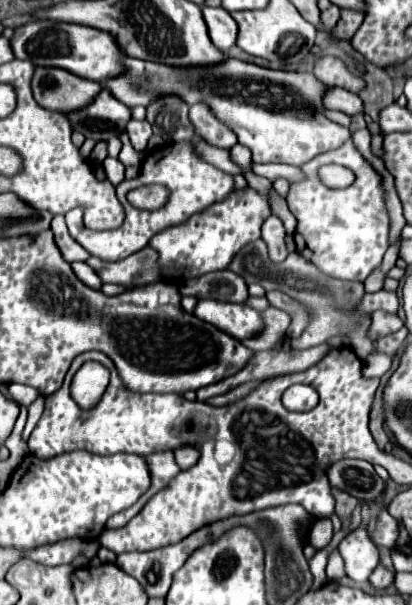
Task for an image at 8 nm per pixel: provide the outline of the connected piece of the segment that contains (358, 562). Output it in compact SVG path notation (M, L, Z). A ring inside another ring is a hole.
M360 525L358 529L350 531L338 545L344 561L346 561L346 575L354 579L356 583L368 581L370 573L376 569L380 563L378 559L378 549L370 541L368 527Z

